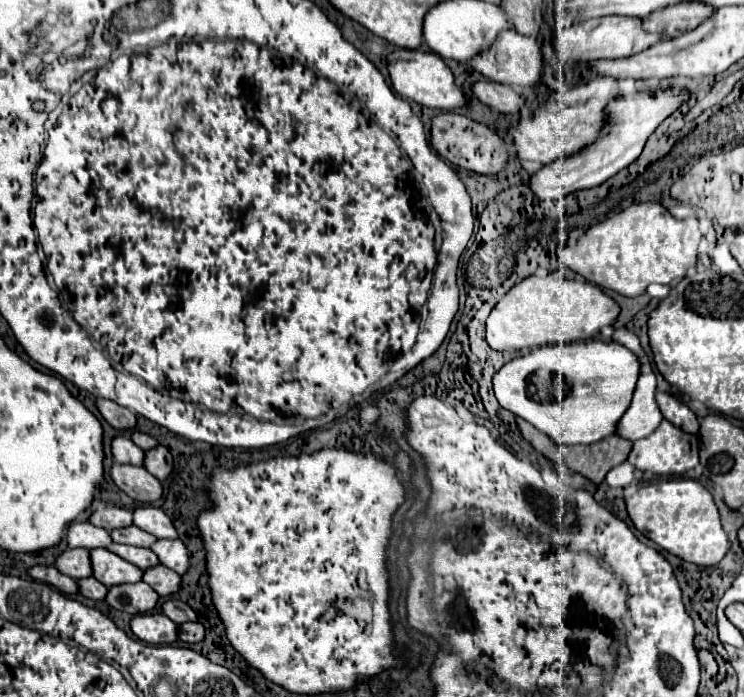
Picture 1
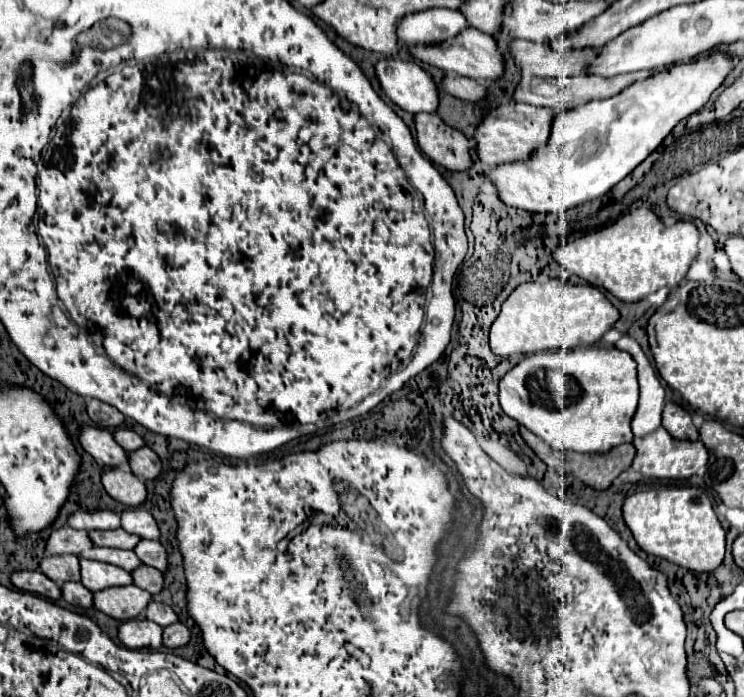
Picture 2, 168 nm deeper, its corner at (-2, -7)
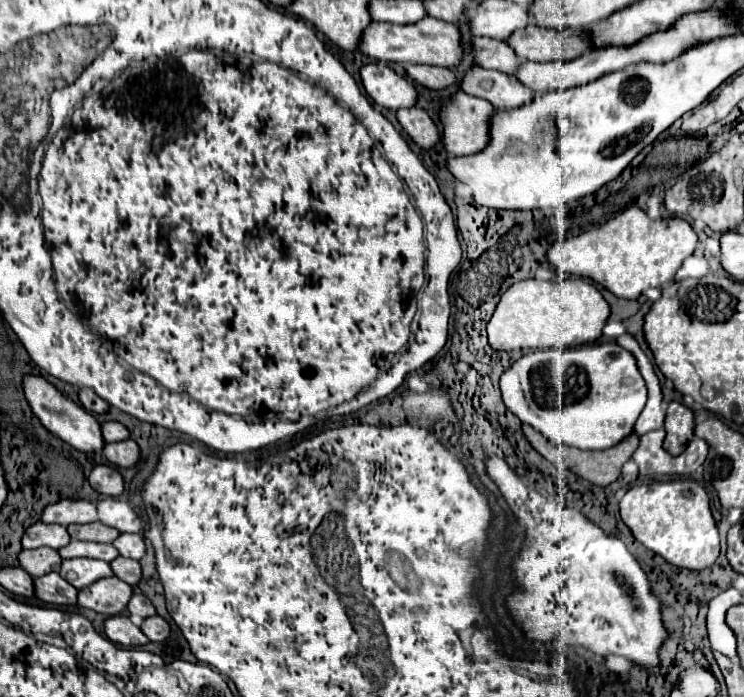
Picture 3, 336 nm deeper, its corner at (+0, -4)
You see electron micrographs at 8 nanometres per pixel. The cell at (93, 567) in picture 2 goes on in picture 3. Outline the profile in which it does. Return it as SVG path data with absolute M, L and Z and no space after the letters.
M67 559L61 563L59 575L75 589L83 589L103 577L111 577L113 571L109 563L99 559Z

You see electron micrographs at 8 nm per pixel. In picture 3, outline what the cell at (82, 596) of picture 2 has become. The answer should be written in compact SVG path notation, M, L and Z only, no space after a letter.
M57 573L37 577L33 587L35 587L35 597L45 603L51 603L51 605L75 605L77 603L77 589L69 585L65 579L61 579Z

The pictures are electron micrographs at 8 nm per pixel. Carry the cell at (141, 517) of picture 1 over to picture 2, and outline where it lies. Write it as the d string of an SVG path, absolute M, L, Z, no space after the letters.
M129 508L121 514L121 528L147 540L159 540L161 532L155 518L143 508Z

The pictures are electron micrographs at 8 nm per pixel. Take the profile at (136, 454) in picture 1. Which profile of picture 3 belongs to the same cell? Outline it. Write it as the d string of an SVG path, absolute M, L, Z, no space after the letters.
M39 375L23 377L23 391L25 391L25 399L31 405L35 417L41 421L41 425L47 431L51 431L53 435L57 435L65 443L73 445L75 449L81 449L81 451L87 451L87 453L103 449L105 441L101 437L101 425L97 423L97 419L91 413L87 413L83 407L75 405L65 395L61 395L61 391L55 385L51 385L47 379L43 379Z

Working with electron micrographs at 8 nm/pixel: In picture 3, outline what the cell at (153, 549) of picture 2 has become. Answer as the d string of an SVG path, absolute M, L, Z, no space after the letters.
M121 533L119 539L113 541L113 547L117 547L121 557L131 557L131 559L141 559L145 555L145 543L141 535L131 535L131 533Z

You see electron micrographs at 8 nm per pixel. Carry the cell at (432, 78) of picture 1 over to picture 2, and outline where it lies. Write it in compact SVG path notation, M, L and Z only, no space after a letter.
M397 56L383 58L375 70L383 92L399 108L411 114L435 112L439 108L437 84L415 60L401 60Z

